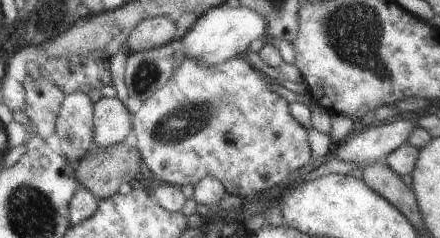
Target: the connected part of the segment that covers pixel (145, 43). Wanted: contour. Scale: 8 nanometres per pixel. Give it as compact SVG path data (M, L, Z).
M153 16L138 23L126 39L130 52L150 50L175 41L175 21L167 16Z

